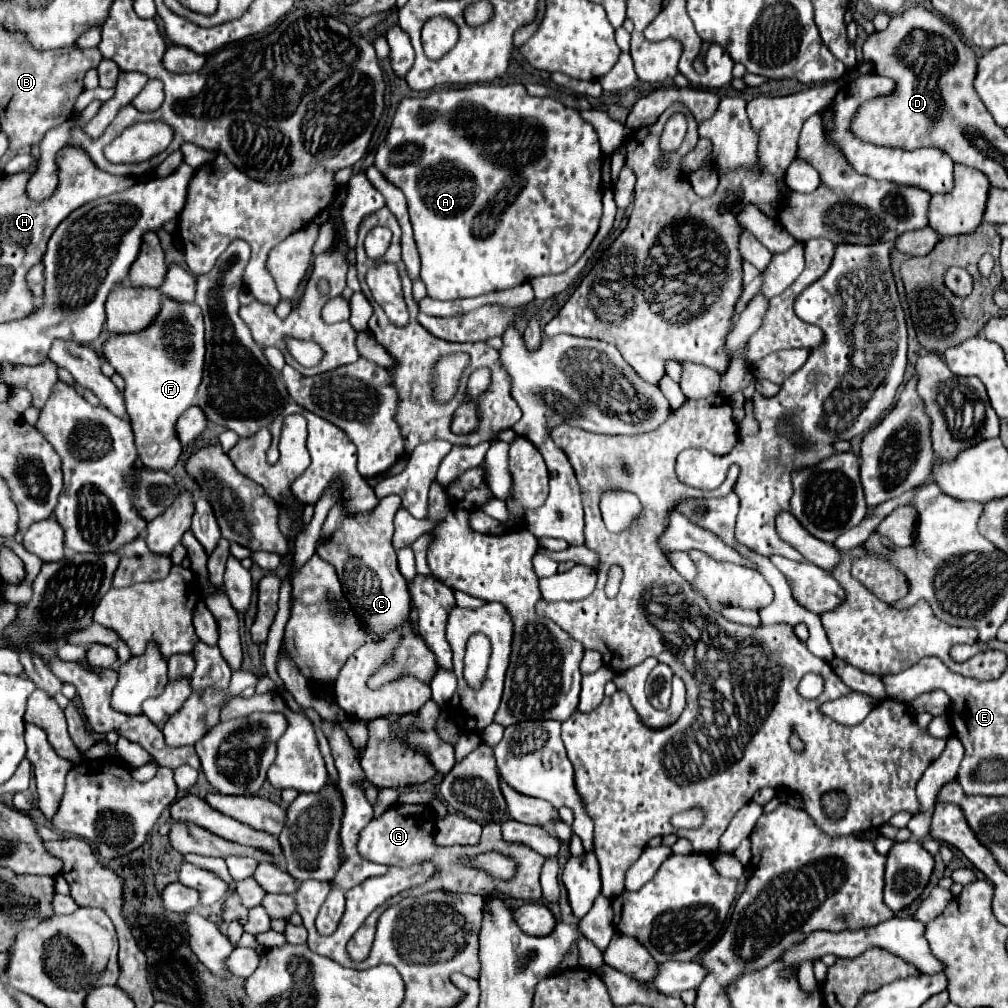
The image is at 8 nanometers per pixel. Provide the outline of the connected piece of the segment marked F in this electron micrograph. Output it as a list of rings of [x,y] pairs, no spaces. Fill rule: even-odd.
[[[164,299],[164,309],[148,331],[114,335],[104,343],[102,353],[126,381],[124,399],[142,463],[152,469],[170,471],[182,453],[176,421],[194,405],[196,391],[202,383],[206,353],[202,309],[198,305],[176,305]]]

